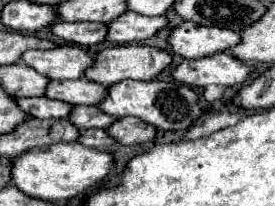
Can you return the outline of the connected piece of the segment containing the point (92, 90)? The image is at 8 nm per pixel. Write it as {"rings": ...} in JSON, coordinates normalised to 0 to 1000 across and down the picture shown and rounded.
{"rings":[[[316,383],[265,393],[178,393],[164,461],[178,481],[215,481],[251,510],[353,510],[382,471],[389,432]]]}

